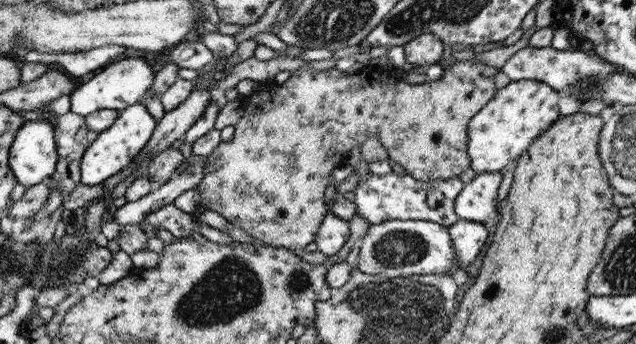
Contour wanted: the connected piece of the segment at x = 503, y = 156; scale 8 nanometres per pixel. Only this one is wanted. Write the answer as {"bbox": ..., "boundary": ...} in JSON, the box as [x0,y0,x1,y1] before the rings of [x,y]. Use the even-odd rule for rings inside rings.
{"bbox":[467,80,560,173],"boundary":[[[540,80],[511,81],[497,89],[493,98],[469,121],[467,153],[470,167],[477,173],[503,170],[560,116],[559,93]]]}

